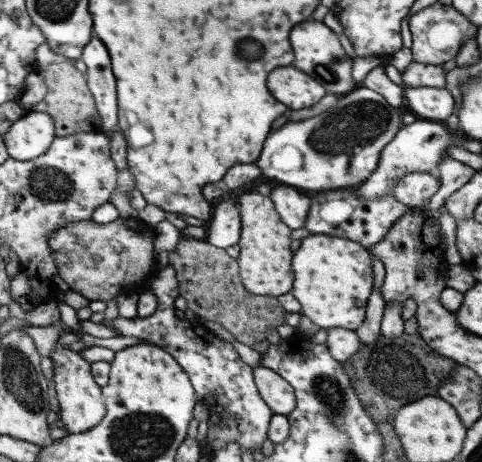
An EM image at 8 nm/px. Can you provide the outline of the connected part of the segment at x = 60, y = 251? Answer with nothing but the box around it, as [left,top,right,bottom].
[49,217,156,303]

